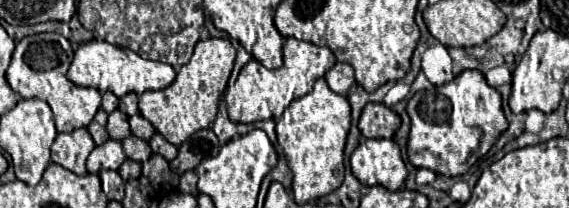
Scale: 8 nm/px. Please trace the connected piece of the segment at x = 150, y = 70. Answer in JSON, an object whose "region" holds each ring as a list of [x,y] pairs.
{"region":[[[94,39],[76,49],[74,61],[68,69],[68,79],[80,87],[96,87],[102,93],[112,91],[116,97],[124,97],[126,93],[142,95],[144,91],[166,89],[176,79],[176,71],[166,63],[142,59],[130,49],[116,47],[112,43]]]}

